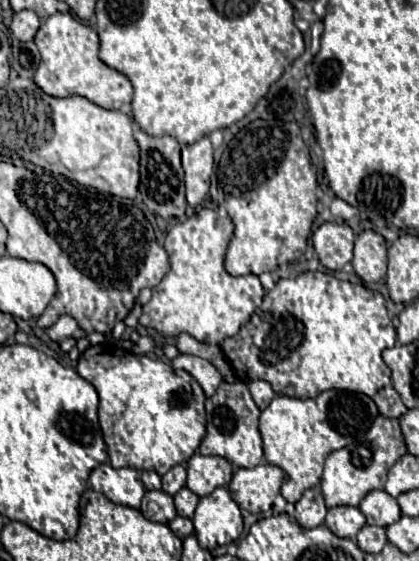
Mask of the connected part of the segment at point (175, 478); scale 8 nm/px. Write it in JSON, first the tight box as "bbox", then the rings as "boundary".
{"bbox":[162,466,186,496],"boundary":[[[174,466],[162,476],[162,490],[170,496],[174,496],[184,486],[186,486],[186,468],[184,466]]]}

